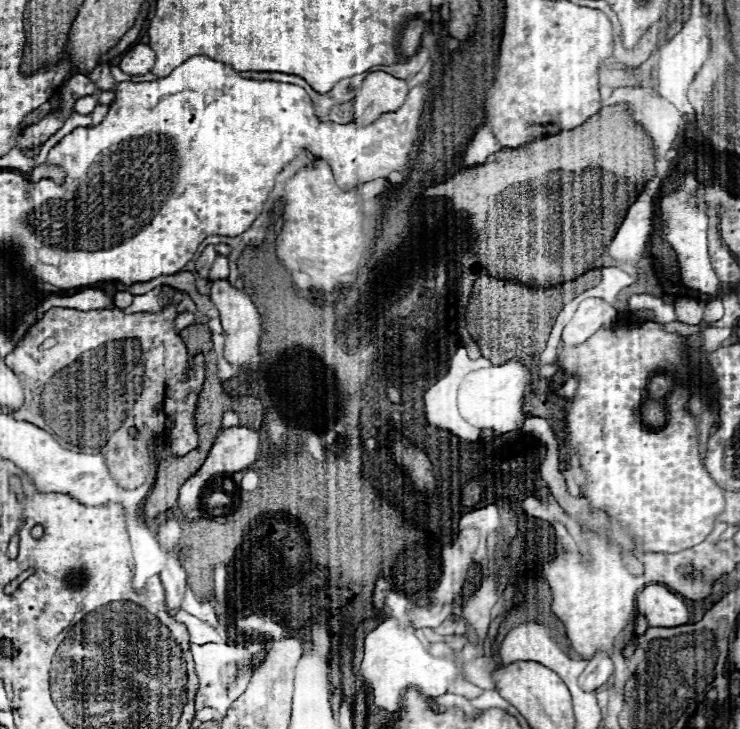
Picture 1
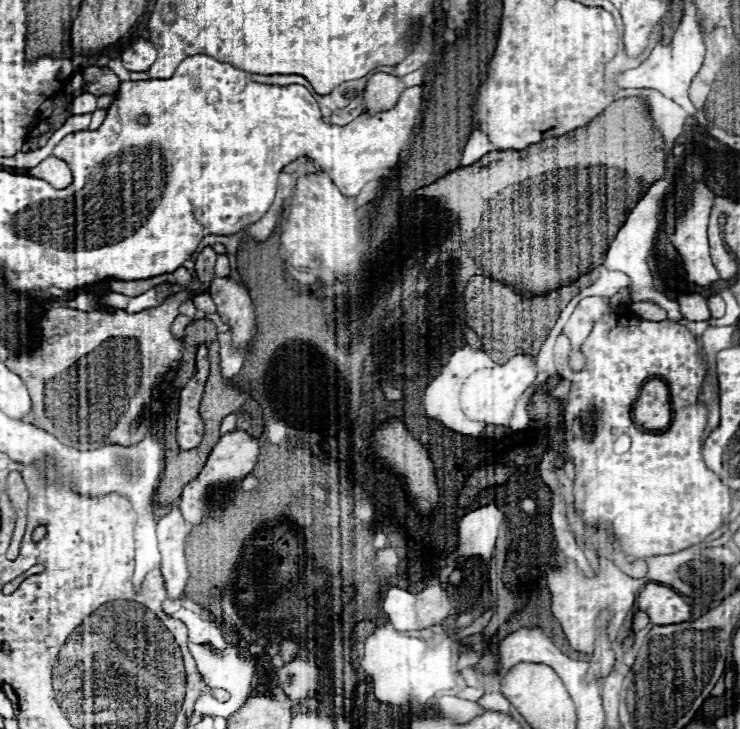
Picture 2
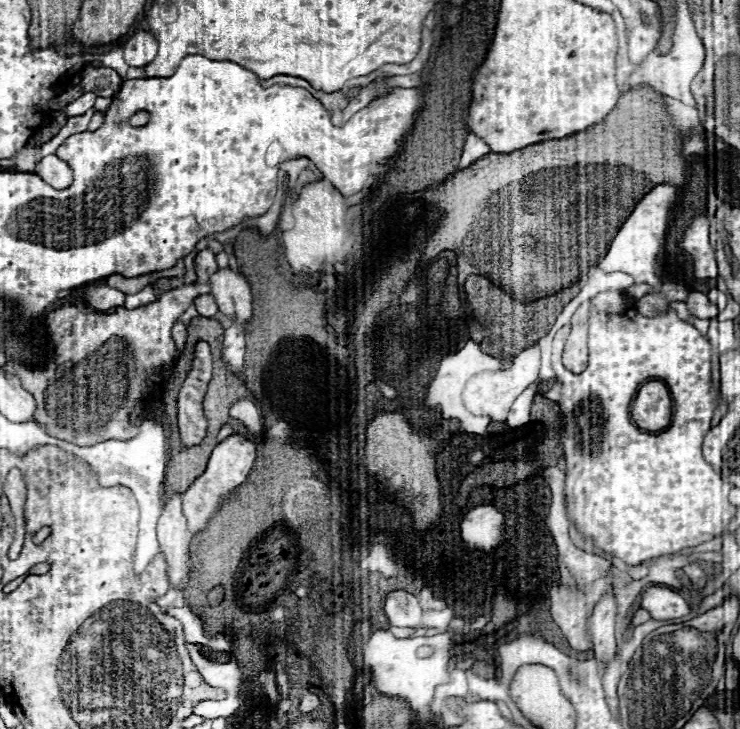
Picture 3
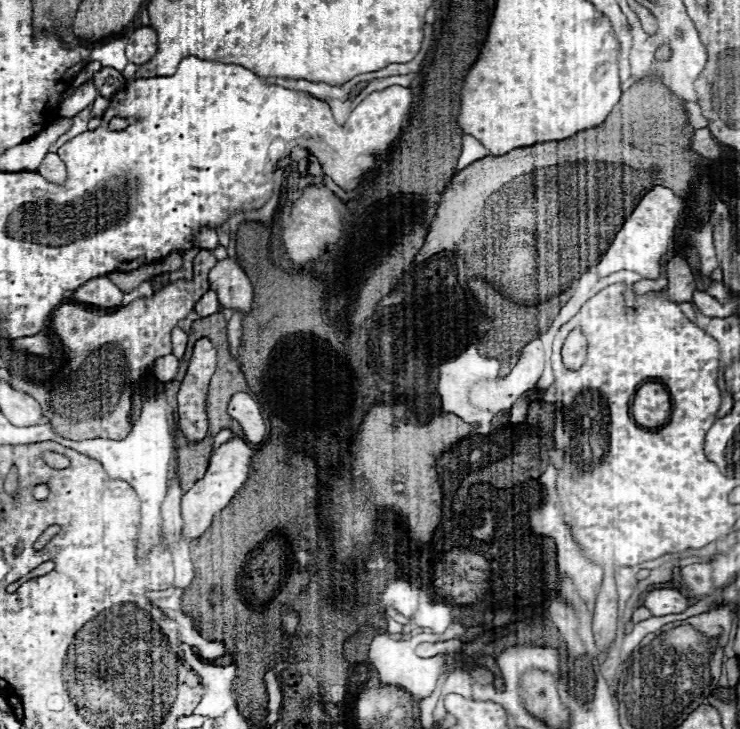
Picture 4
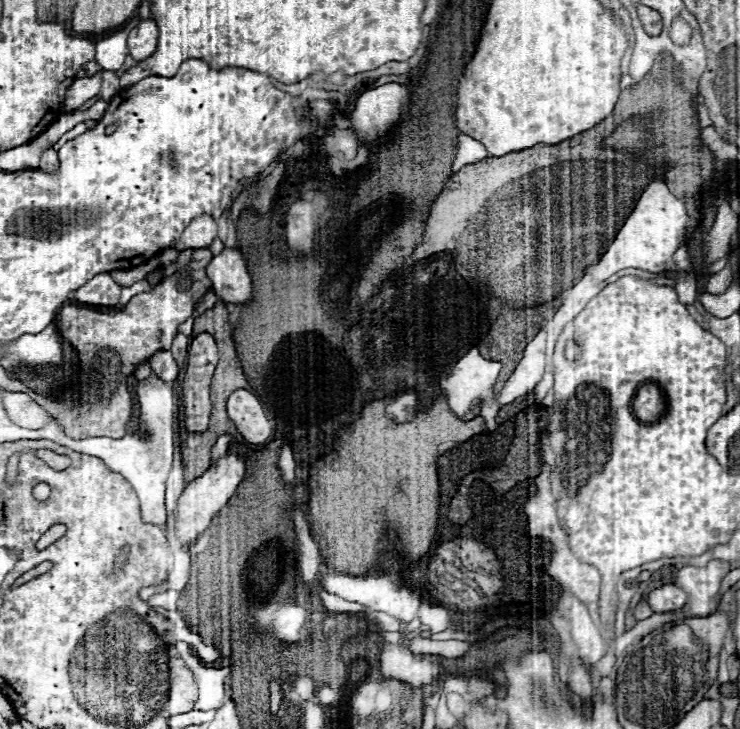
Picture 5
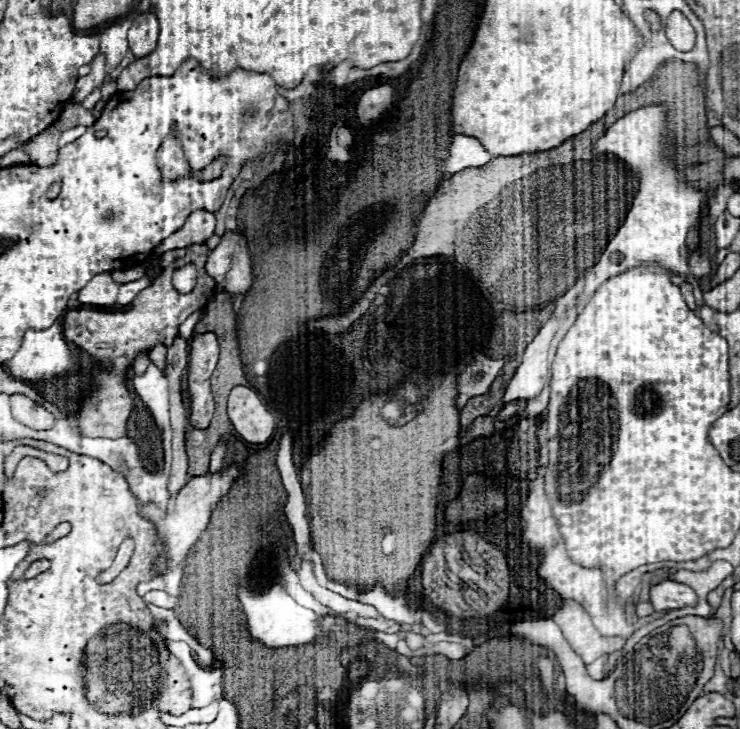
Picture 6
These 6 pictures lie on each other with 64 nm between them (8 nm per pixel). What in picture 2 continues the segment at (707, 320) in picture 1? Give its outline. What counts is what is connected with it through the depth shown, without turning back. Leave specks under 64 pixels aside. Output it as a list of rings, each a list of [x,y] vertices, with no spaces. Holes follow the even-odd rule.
[[[713,293],[708,296],[708,306],[712,310],[712,318],[724,316],[724,298],[719,293]]]

